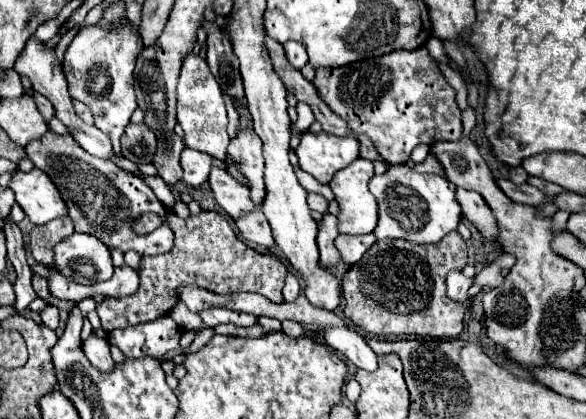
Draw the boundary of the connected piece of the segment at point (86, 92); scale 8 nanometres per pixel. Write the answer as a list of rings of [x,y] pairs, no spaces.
[[[126,22],[124,26],[114,26],[112,30],[102,30],[98,26],[80,30],[64,54],[62,72],[66,76],[70,96],[90,106],[94,126],[112,140],[116,156],[120,156],[120,136],[124,134],[124,128],[136,110],[132,72],[136,56],[142,48],[140,34],[132,32],[130,24]]]

